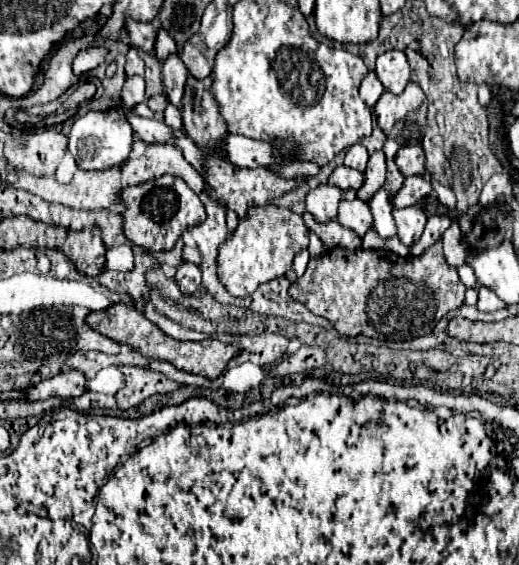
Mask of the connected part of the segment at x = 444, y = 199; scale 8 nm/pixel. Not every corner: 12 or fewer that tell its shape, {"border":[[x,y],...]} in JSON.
{"border":[[433,182],[437,198],[447,208],[455,210],[457,198],[451,188]]}

